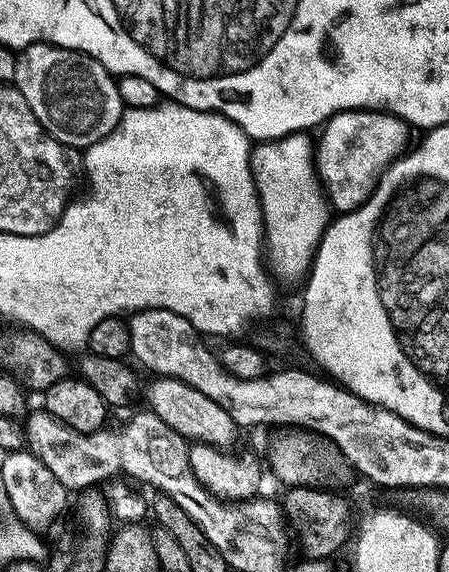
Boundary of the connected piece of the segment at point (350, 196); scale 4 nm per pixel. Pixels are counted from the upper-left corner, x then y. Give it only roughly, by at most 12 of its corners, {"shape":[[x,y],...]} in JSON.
{"shape":[[336,111],[313,147],[328,204],[355,211],[408,146],[404,119]]}

